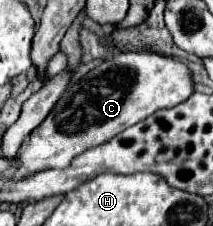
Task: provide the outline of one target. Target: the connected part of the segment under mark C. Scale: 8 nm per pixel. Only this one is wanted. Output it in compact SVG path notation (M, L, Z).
M114 53L80 81L68 87L50 115L36 127L18 151L18 165L30 173L44 169L64 169L80 153L98 147L124 129L144 121L160 109L174 107L194 93L192 71L178 59L142 53Z

